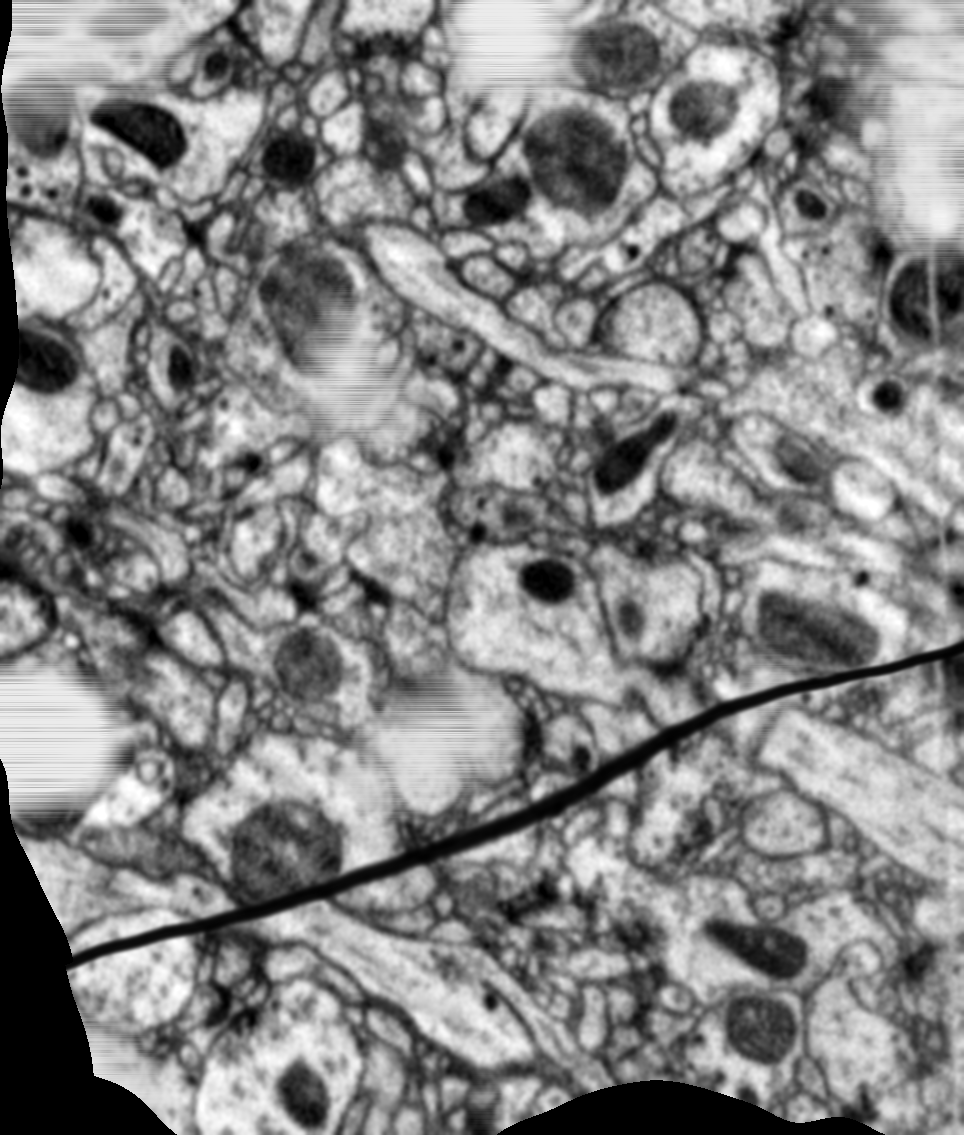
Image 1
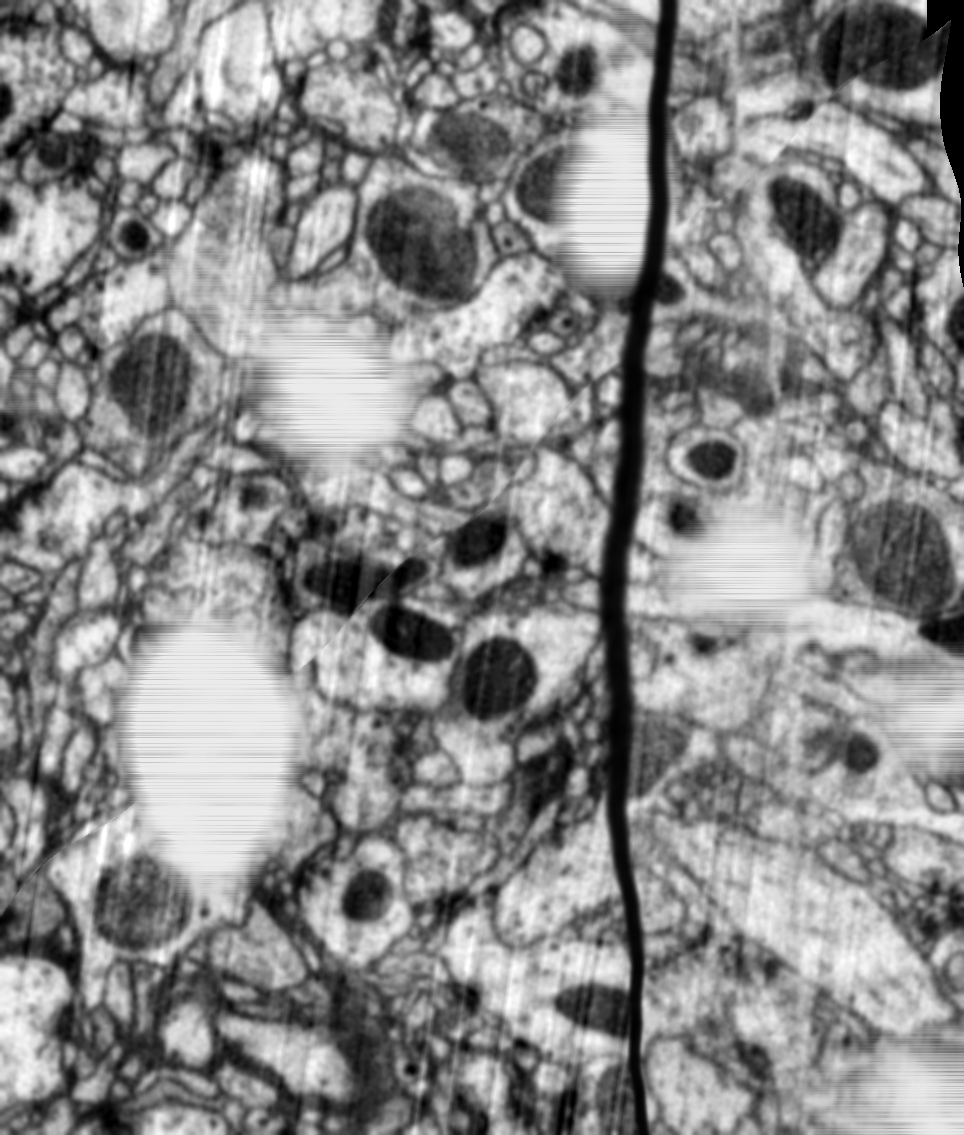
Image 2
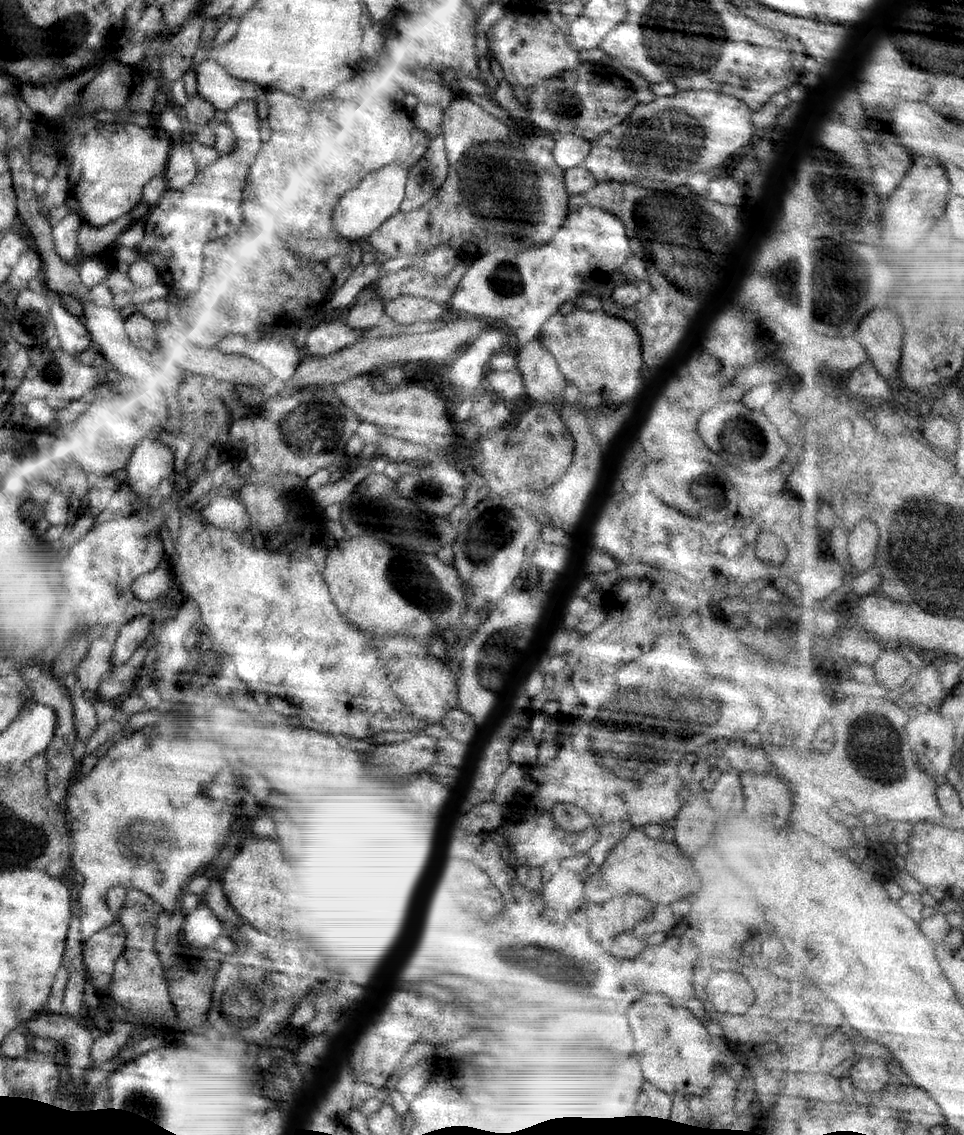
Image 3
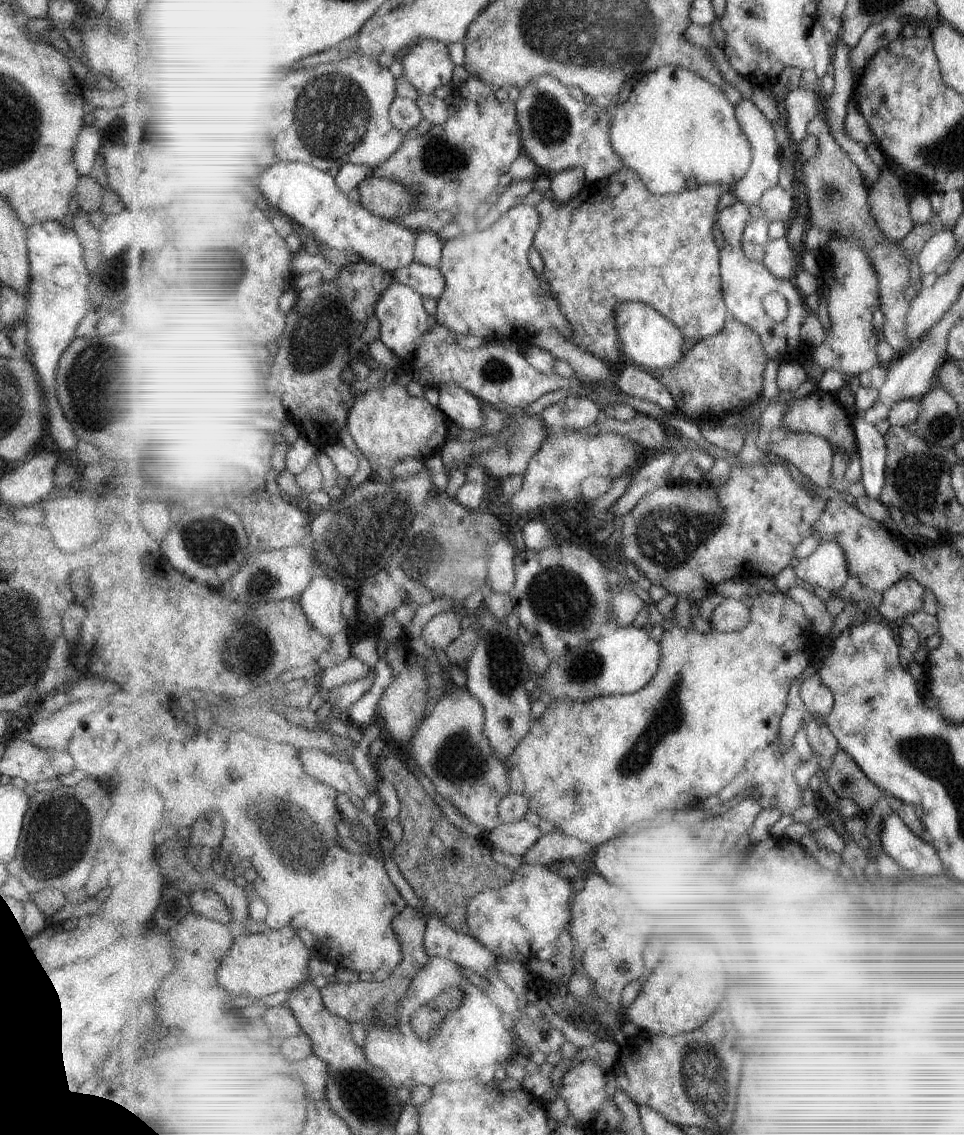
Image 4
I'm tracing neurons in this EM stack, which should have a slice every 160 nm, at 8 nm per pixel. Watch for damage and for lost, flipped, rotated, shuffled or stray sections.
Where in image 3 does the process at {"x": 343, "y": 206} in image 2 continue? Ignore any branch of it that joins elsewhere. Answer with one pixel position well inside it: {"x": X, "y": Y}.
{"x": 378, "y": 195}

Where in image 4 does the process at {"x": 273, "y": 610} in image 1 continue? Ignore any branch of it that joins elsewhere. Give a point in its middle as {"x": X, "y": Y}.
{"x": 817, "y": 698}

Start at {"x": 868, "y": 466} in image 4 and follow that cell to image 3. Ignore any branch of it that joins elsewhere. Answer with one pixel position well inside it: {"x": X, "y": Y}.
{"x": 71, "y": 332}

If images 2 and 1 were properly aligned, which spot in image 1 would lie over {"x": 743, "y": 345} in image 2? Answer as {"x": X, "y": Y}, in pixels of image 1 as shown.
{"x": 904, "y": 288}

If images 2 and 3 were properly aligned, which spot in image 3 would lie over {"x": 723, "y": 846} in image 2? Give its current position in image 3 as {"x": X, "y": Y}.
{"x": 732, "y": 822}

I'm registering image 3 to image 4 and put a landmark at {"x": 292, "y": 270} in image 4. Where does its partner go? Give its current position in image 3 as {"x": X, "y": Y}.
{"x": 719, "y": 196}

